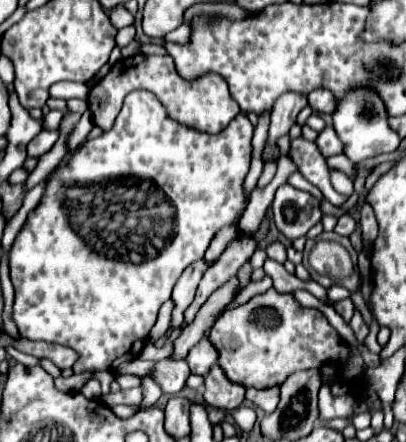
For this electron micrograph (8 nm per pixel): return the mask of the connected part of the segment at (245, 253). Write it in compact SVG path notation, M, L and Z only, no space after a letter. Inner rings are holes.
M240 235L240 237L234 239L234 243L204 273L204 277L202 277L198 289L196 289L196 297L184 313L186 325L194 320L198 309L208 299L208 295L222 287L226 281L230 281L238 273L242 263L248 257L252 257L252 253L254 253L254 247L250 247L250 235Z

